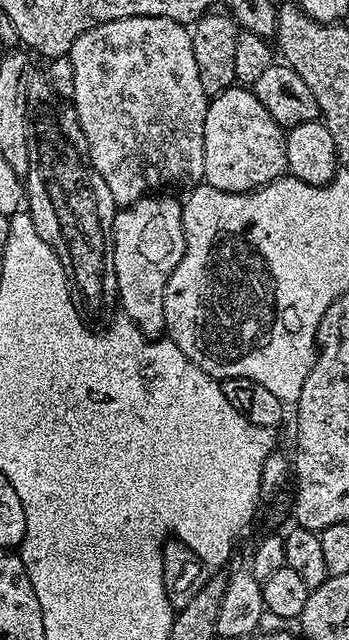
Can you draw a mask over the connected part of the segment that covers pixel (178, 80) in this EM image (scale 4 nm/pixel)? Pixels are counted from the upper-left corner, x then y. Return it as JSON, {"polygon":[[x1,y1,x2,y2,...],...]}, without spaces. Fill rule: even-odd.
{"polygon":[[161,16,118,18,83,32,70,46,67,57,74,68,70,103,78,114,80,129,88,143,87,159,90,161,92,169,102,178,102,182,106,182,106,186,110,186,110,194,116,205,133,204,135,200,141,200,143,196,149,195,150,190,176,190,172,188,191,190,203,181,206,170,204,131,206,130,206,110,210,97,202,90,202,78,198,78,198,62,194,62,192,33,185,25,179,24,177,20]]}

